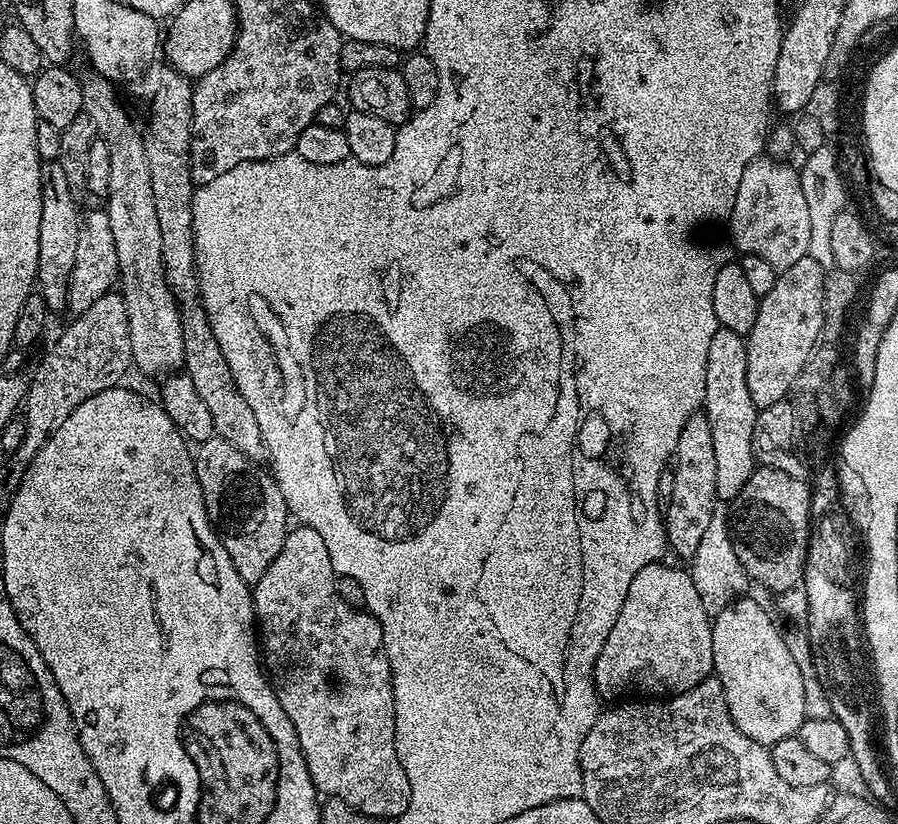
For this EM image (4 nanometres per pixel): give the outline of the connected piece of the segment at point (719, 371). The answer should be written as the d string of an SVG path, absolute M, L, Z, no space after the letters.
M719 327L714 338L710 338L702 411L710 422L710 434L714 438L714 463L718 470L716 495L721 501L731 502L738 490L746 486L750 474L757 467L752 439L758 411L746 386L746 340L734 334L734 330Z

